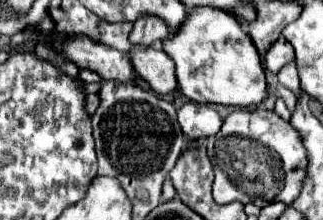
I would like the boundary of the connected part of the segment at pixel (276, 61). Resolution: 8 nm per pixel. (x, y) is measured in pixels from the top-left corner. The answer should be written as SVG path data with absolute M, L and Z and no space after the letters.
M279 37L277 41L271 43L271 47L269 47L267 53L265 53L265 67L267 67L267 71L271 71L271 73L279 73L279 69L281 69L285 63L293 61L293 59L295 59L295 57L293 57L293 47L289 47L289 41L287 41L287 39Z

